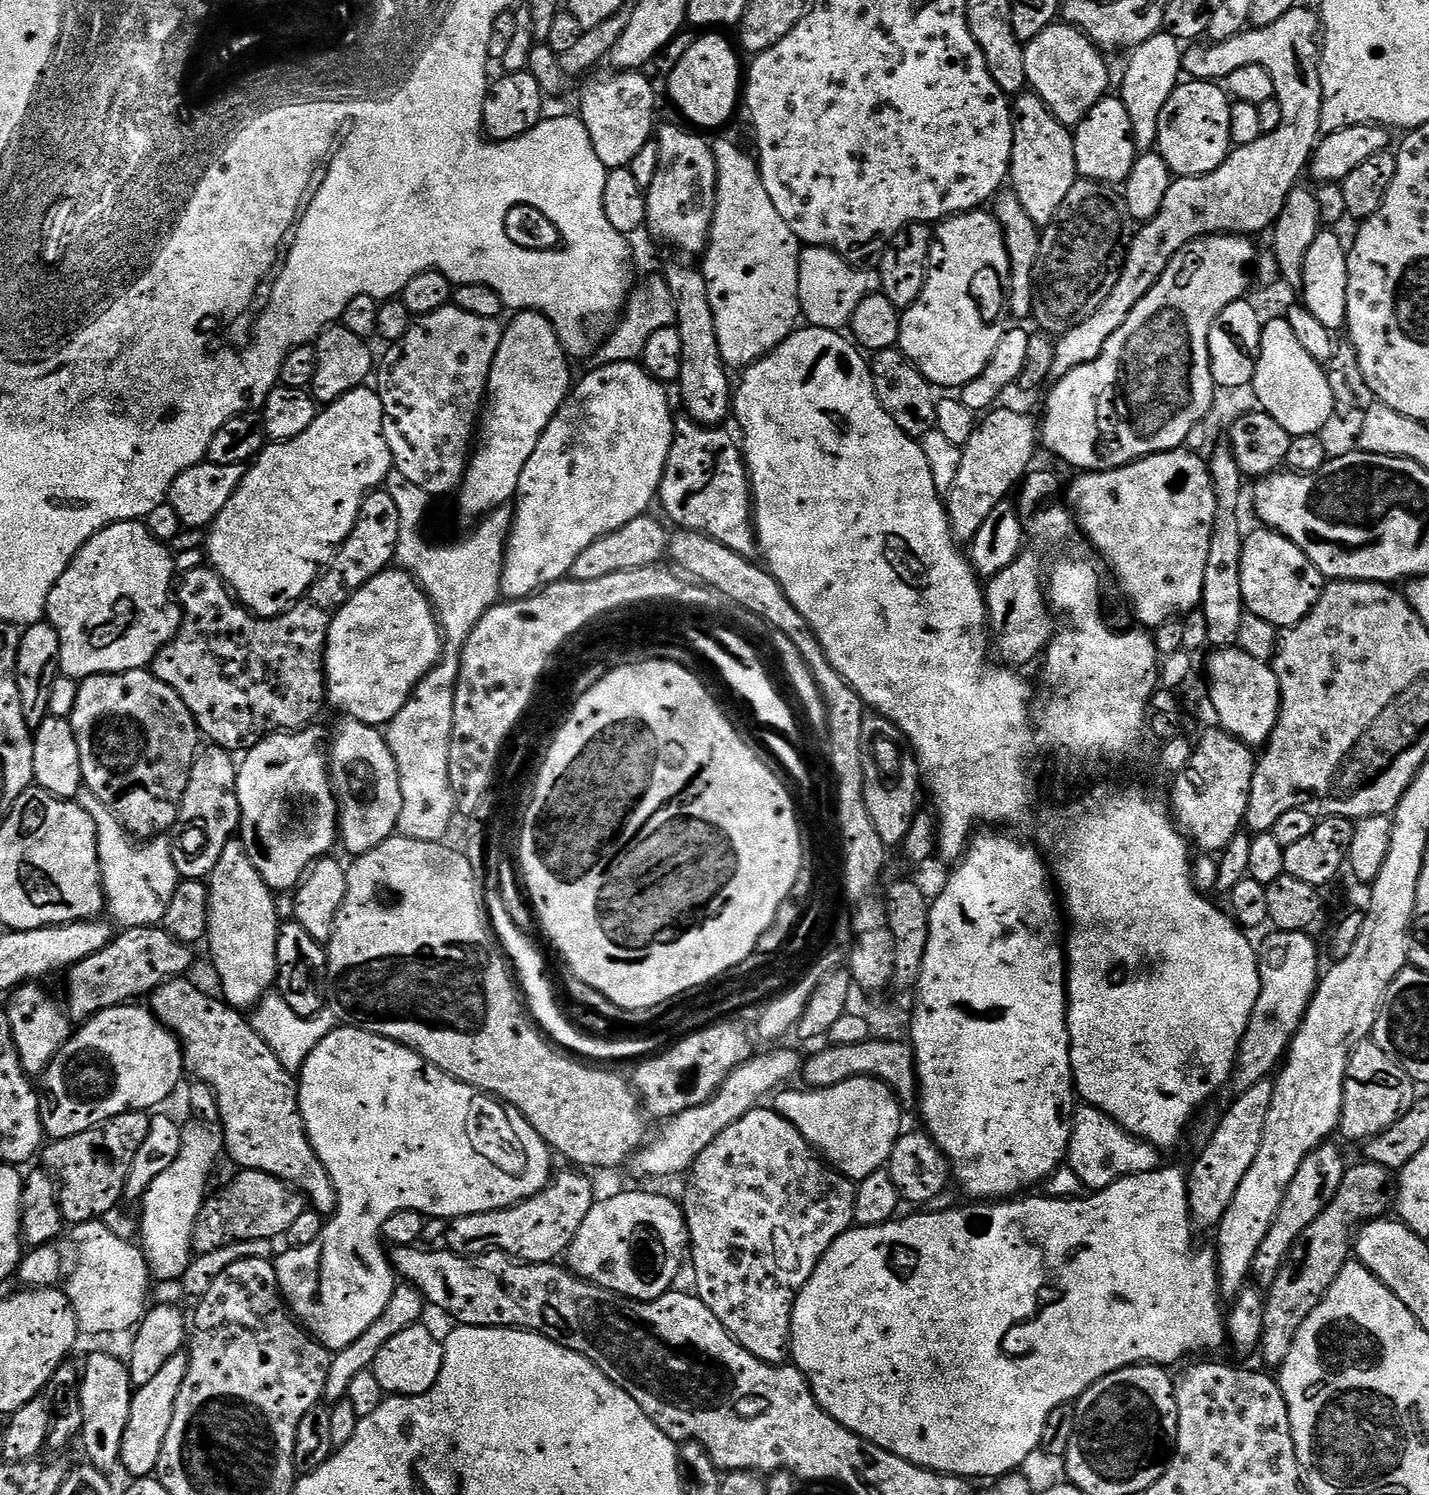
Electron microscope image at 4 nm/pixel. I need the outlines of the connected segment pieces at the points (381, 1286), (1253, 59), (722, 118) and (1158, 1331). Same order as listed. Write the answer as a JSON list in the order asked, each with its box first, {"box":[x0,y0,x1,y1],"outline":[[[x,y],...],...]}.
[{"box":[274,1026,554,1353],"outline":[[[337,1026],[331,1034],[322,1038],[318,1046],[315,1046],[310,1056],[306,1058],[304,1067],[298,1073],[298,1087],[304,1129],[308,1135],[308,1141],[311,1142],[316,1152],[316,1157],[322,1162],[326,1174],[330,1174],[330,1182],[336,1191],[336,1210],[327,1217],[322,1234],[318,1234],[318,1238],[314,1238],[310,1246],[288,1248],[280,1257],[275,1257],[274,1263],[281,1293],[293,1317],[311,1333],[322,1347],[328,1349],[329,1353],[340,1352],[362,1337],[362,1334],[369,1330],[378,1318],[381,1318],[382,1312],[386,1310],[397,1288],[398,1284],[395,1279],[392,1279],[393,1281],[376,1280],[376,1260],[382,1259],[383,1256],[385,1259],[386,1256],[382,1233],[386,1218],[390,1218],[390,1214],[398,1214],[402,1210],[414,1210],[421,1212],[425,1218],[451,1222],[459,1216],[502,1210],[529,1200],[531,1196],[537,1196],[543,1188],[548,1187],[554,1175],[552,1149],[536,1133],[534,1126],[526,1122],[526,1118],[519,1110],[505,1107],[501,1101],[481,1092],[479,1088],[472,1088],[469,1084],[464,1084],[461,1080],[456,1080],[450,1074],[446,1074],[429,1060],[423,1060],[414,1050],[401,1044],[395,1044],[394,1041],[382,1038],[378,1034],[370,1034],[366,1030],[347,1026]]]},{"box":[1051,6,1322,380],"outline":[[[1297,6],[1290,10],[1290,14],[1282,14],[1278,22],[1261,28],[1247,27],[1244,31],[1234,34],[1234,38],[1217,40],[1212,43],[1196,42],[1183,49],[1184,63],[1182,72],[1185,77],[1193,80],[1206,80],[1209,82],[1223,81],[1224,77],[1234,74],[1242,66],[1262,66],[1270,78],[1274,78],[1274,90],[1276,101],[1280,104],[1280,121],[1273,132],[1265,132],[1250,146],[1241,148],[1233,147],[1228,153],[1222,166],[1205,176],[1182,176],[1173,179],[1170,190],[1166,190],[1166,202],[1162,202],[1162,210],[1153,220],[1147,221],[1140,233],[1137,231],[1131,237],[1126,248],[1124,257],[1124,269],[1120,272],[1120,280],[1110,290],[1106,302],[1086,318],[1086,322],[1078,322],[1074,330],[1066,330],[1063,336],[1055,341],[1053,370],[1051,379],[1061,380],[1070,370],[1082,366],[1086,362],[1094,362],[1102,354],[1102,346],[1126,322],[1130,310],[1140,299],[1156,285],[1166,266],[1190,242],[1206,236],[1218,236],[1221,234],[1239,234],[1248,238],[1251,232],[1264,232],[1275,225],[1276,220],[1282,214],[1290,194],[1301,183],[1300,175],[1305,175],[1306,169],[1311,165],[1312,157],[1322,139],[1320,127],[1322,126],[1322,82],[1320,81],[1320,46],[1322,43],[1322,25],[1319,15],[1303,6]]]},{"box":[668,34,742,129],"outline":[[[712,34],[701,35],[704,36],[701,38],[701,40],[694,41],[693,44],[690,45],[689,48],[686,49],[685,52],[681,54],[680,61],[678,61],[677,64],[673,66],[672,73],[670,73],[668,76],[668,92],[670,95],[672,95],[673,102],[676,103],[678,107],[680,107],[681,114],[684,115],[685,118],[689,120],[689,122],[687,121],[687,123],[689,125],[697,124],[697,126],[692,125],[695,126],[697,129],[722,127],[723,124],[726,123],[727,120],[731,118],[732,111],[734,111],[736,108],[736,99],[738,99],[739,96],[741,99],[742,96],[742,68],[740,72],[740,60],[738,57],[736,57],[737,49],[734,47],[734,44],[733,44],[734,49],[732,49],[731,42],[728,41],[727,38],[724,36],[708,36],[708,35]]]},{"box":[790,1167,1226,1478],"outline":[[[1161,1167],[1155,1172],[1137,1172],[1130,1176],[1123,1176],[1115,1180],[1108,1188],[1103,1188],[1095,1194],[1088,1194],[1085,1200],[1059,1200],[1056,1196],[1032,1196],[1036,1194],[1024,1194],[1019,1198],[997,1200],[995,1202],[972,1202],[969,1208],[957,1206],[946,1210],[942,1214],[926,1214],[921,1211],[917,1216],[908,1216],[887,1220],[885,1224],[861,1228],[853,1226],[847,1232],[843,1232],[836,1241],[826,1250],[826,1254],[818,1262],[814,1274],[806,1282],[806,1286],[800,1288],[798,1298],[792,1307],[792,1338],[790,1341],[790,1360],[796,1369],[803,1374],[812,1388],[812,1393],[817,1402],[846,1430],[858,1434],[864,1440],[869,1440],[874,1446],[902,1458],[919,1468],[929,1468],[932,1472],[959,1476],[961,1478],[973,1478],[972,1476],[992,1476],[999,1478],[1012,1473],[1020,1468],[1032,1456],[1032,1451],[1037,1451],[1042,1442],[1042,1430],[1046,1430],[1046,1418],[1054,1414],[1054,1410],[1063,1404],[1072,1404],[1080,1399],[1080,1395],[1094,1382],[1098,1382],[1106,1374],[1114,1374],[1123,1368],[1130,1368],[1134,1364],[1154,1364],[1157,1366],[1169,1366],[1176,1364],[1183,1356],[1191,1352],[1216,1352],[1226,1344],[1226,1312],[1220,1309],[1222,1297],[1220,1295],[1220,1273],[1216,1263],[1216,1254],[1211,1247],[1204,1248],[1201,1252],[1192,1249],[1192,1228],[1194,1221],[1192,1211],[1188,1205],[1188,1178],[1185,1169]]]}]

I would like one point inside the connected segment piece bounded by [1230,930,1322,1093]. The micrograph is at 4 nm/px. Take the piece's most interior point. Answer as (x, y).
(1290, 969)

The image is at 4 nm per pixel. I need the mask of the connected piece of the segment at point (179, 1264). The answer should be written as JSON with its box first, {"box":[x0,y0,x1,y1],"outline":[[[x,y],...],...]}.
{"box":[138,1119,225,1281],"outline":[[[197,1119],[181,1125],[181,1145],[178,1157],[150,1184],[140,1199],[142,1216],[138,1220],[138,1242],[145,1256],[151,1279],[181,1281],[193,1259],[192,1238],[194,1222],[204,1205],[208,1178],[212,1168],[225,1151],[224,1129]]]}

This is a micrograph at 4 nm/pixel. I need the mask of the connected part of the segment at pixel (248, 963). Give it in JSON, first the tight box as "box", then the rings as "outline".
{"box":[206,838,281,1010],"outline":[[[233,838],[222,850],[218,866],[206,878],[208,885],[208,935],[206,945],[212,951],[212,964],[216,967],[216,976],[220,979],[220,988],[224,1003],[237,1010],[252,1010],[270,992],[277,983],[280,967],[276,957],[278,934],[281,921],[276,920],[276,904],[272,901],[273,889],[254,870],[254,862],[244,853],[244,845]]]}

